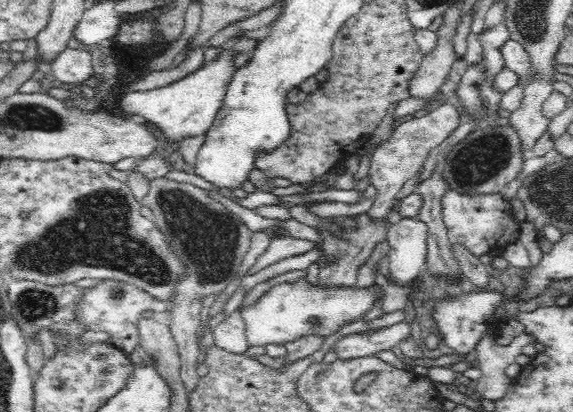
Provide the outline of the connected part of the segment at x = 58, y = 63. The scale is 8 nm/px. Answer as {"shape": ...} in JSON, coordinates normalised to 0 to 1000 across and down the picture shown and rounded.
{"shape":[[[155,119],[106,121],[84,158],[84,170],[103,204],[129,209],[145,204],[161,184],[161,143]]]}

